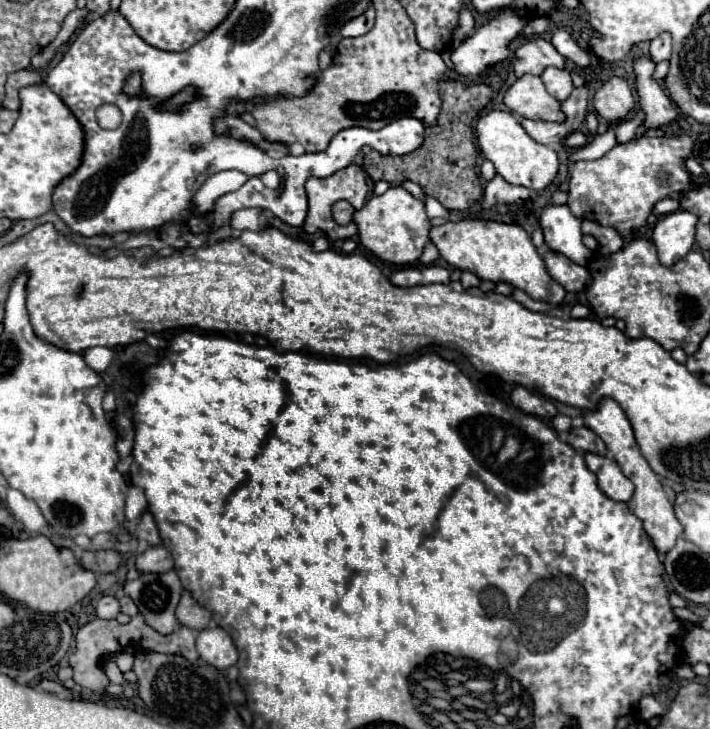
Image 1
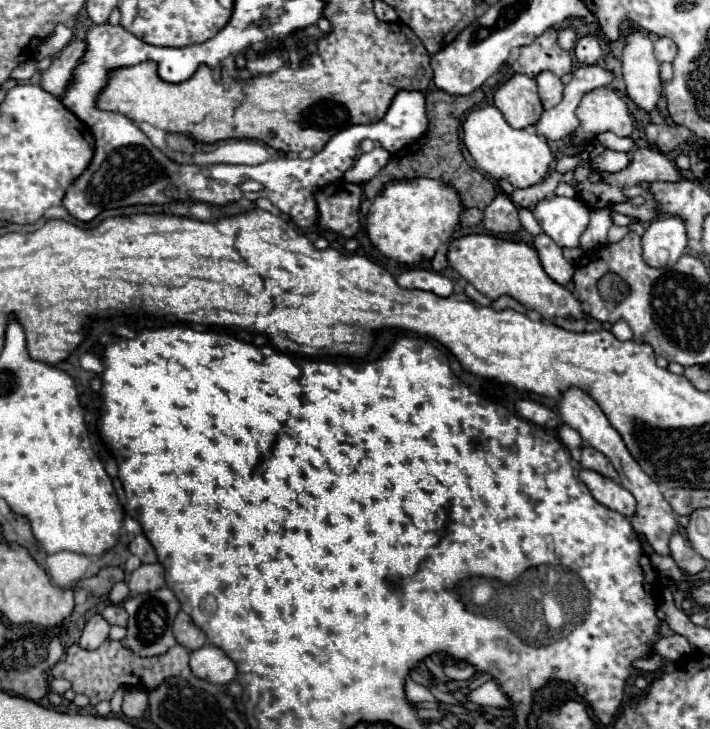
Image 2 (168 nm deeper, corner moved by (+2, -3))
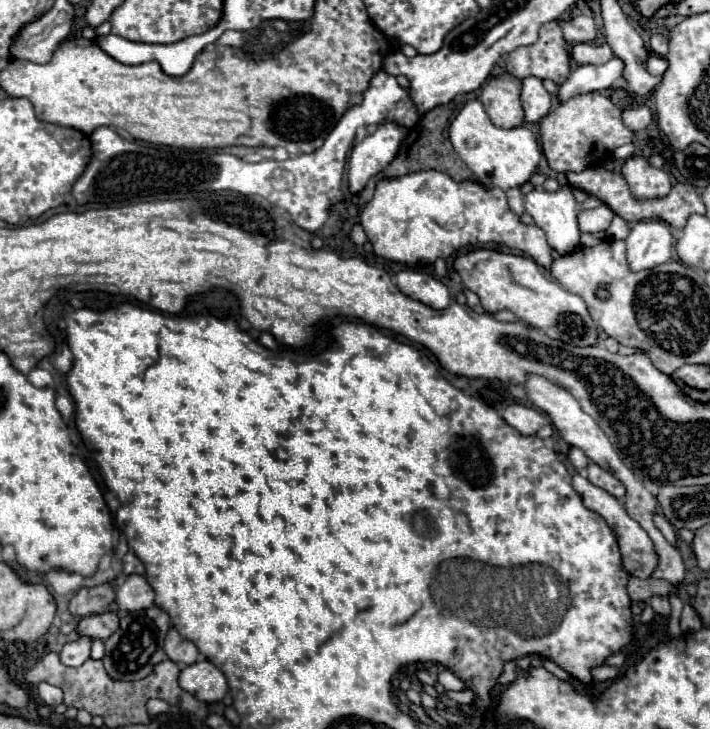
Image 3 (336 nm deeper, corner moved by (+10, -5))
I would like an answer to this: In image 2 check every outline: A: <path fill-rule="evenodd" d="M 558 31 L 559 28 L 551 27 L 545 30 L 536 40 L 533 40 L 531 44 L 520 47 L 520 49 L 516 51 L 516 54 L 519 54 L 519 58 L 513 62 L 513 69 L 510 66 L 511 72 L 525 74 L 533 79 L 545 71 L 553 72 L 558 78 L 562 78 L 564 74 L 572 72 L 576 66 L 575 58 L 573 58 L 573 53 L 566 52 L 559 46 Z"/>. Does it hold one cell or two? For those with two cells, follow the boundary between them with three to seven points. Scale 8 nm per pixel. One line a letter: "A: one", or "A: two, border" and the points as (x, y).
A: one

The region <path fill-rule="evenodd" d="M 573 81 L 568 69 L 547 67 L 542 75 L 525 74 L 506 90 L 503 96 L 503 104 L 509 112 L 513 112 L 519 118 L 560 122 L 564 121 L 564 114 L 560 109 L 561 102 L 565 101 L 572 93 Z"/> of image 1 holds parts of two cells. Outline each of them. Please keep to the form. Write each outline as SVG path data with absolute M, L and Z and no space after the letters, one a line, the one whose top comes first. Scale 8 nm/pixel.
M553 66L547 67L540 77L545 84L547 92L552 97L555 97L556 101L563 102L571 95L574 84L568 69L559 69Z
M525 74L517 78L502 100L508 111L521 119L564 121L561 102L547 92L540 76Z

